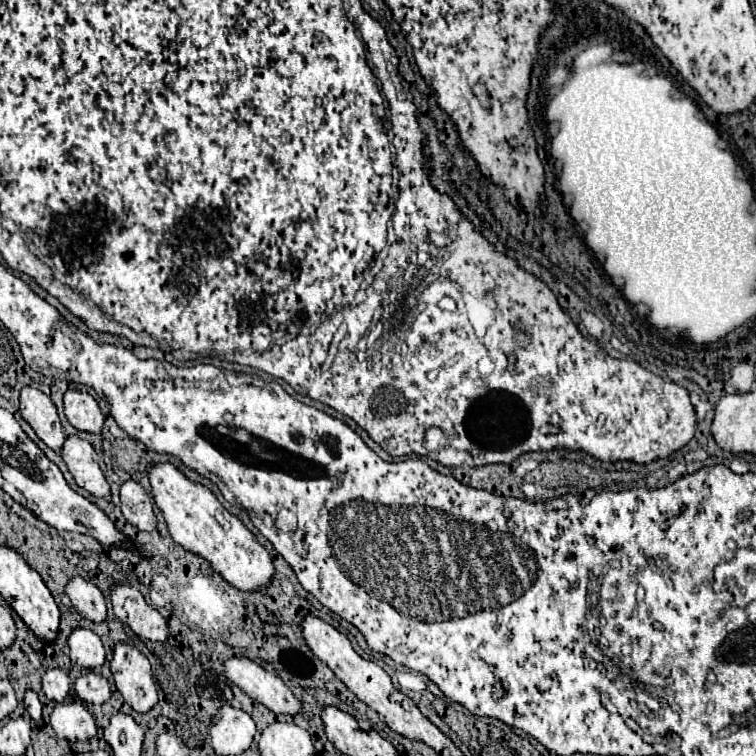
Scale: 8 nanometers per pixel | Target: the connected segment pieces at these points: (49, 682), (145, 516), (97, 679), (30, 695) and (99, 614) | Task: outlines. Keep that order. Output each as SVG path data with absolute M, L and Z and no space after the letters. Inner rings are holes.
M59 668L47 670L43 676L43 692L53 702L63 702L69 694L69 686L71 686L69 676Z
M127 480L121 484L121 510L127 522L135 528L155 530L157 518L153 514L153 504L139 482Z
M85 672L81 678L77 678L75 692L77 692L79 700L83 700L87 704L103 704L111 698L107 680L97 672Z
M27 690L23 704L25 704L25 712L31 716L31 720L33 720L33 722L39 722L39 720L41 720L43 704L39 702L39 698L37 698L37 694L35 694L33 690Z
M71 578L67 584L67 596L73 602L73 608L91 622L105 622L107 618L107 606L101 590L83 580L83 578Z

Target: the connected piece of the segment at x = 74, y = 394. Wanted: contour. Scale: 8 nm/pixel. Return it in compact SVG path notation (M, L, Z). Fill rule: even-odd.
M69 390L65 396L65 416L81 432L99 434L103 428L103 412L89 392Z

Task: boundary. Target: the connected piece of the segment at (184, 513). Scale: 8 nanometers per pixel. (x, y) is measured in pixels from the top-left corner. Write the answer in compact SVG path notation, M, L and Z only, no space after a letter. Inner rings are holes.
M171 462L151 464L147 468L147 476L153 488L155 504L163 512L167 528L177 544L209 560L213 570L239 590L263 590L271 584L275 570L269 552L255 540L255 536L243 526L237 516L221 506L217 496L207 486L191 482Z

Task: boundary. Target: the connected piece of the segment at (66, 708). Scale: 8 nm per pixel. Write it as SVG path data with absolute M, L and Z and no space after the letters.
M79 700L69 704L55 704L51 712L51 726L57 738L65 738L69 742L75 742L75 740L85 742L95 738L97 734L95 718Z

